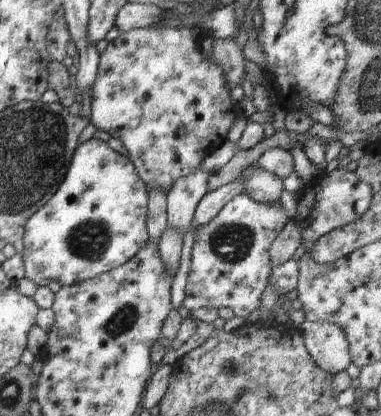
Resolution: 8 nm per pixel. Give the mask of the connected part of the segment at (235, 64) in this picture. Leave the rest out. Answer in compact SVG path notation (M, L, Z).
M213 37L213 47L210 57L224 71L224 77L230 85L230 90L241 85L246 77L244 57L234 38L216 39Z

